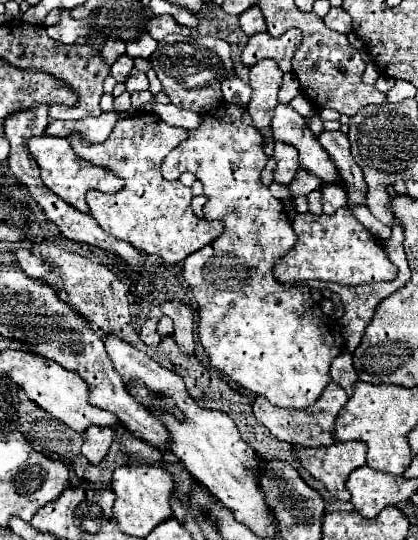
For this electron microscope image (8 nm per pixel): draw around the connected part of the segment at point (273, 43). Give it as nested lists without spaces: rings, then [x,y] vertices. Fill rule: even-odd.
[[[291,28],[287,30],[283,36],[279,38],[273,38],[271,34],[255,34],[249,38],[245,50],[243,50],[243,56],[241,56],[241,62],[245,66],[253,66],[257,64],[259,60],[265,60],[265,58],[271,58],[279,64],[279,68],[283,72],[289,72],[291,70],[291,58],[295,54],[295,50],[301,46],[301,34],[297,28]]]

